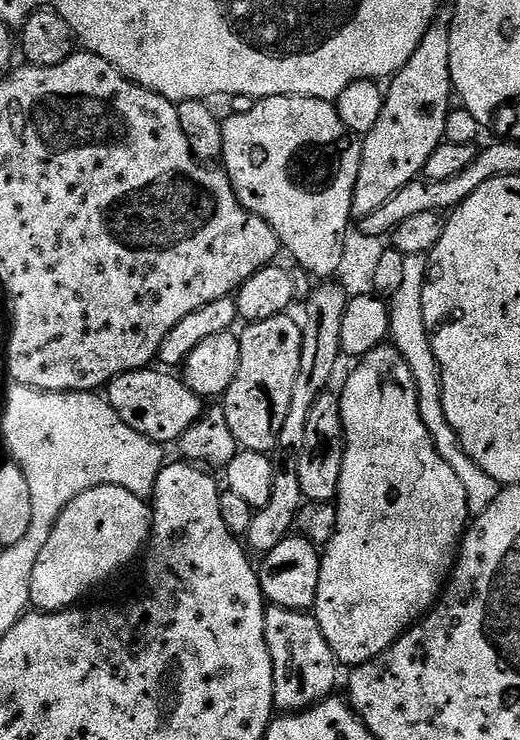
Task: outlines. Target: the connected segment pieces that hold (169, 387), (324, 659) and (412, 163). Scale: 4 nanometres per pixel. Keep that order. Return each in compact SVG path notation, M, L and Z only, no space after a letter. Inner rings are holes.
M155 367L139 368L137 372L127 372L116 376L106 385L108 405L130 426L146 438L161 446L175 445L194 422L198 422L206 411L202 397L190 390L179 375L171 376L171 371L155 372Z
M269 607L264 613L266 646L272 659L274 674L274 708L277 713L304 712L316 704L329 699L336 688L336 655L330 650L311 611Z
M443 18L433 20L426 30L422 42L418 42L418 50L402 66L402 70L391 77L390 83L384 92L382 114L378 114L378 122L374 122L374 130L370 130L360 145L360 165L358 166L358 182L354 182L354 198L352 199L352 215L363 218L374 214L381 206L386 206L398 190L411 184L423 173L426 158L434 154L434 150L445 141L447 118L450 113L448 103L454 100L452 75L450 74L450 34L452 29L449 21Z

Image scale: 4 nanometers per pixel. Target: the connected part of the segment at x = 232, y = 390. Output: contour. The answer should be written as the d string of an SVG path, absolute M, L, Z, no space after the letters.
M285 314L266 318L262 322L248 324L245 332L239 333L238 374L223 394L222 407L226 414L226 422L230 422L230 434L234 434L237 445L243 451L271 453L279 445L286 414L290 414L290 394L294 394L294 378L298 378L298 366L302 362L304 341L301 321L291 320L290 317L291 315Z

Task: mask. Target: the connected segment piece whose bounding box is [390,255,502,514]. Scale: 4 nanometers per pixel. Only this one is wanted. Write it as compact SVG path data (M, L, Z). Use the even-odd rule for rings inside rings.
M427 255L405 256L404 261L406 267L402 270L402 286L398 286L396 293L390 297L390 340L402 354L402 358L406 358L406 366L410 366L414 374L414 382L418 390L418 410L422 414L422 422L426 422L426 430L430 430L434 438L434 446L438 454L442 454L442 458L450 462L450 470L454 470L454 474L458 474L458 478L461 479L462 486L466 486L469 513L479 514L487 510L490 502L494 502L494 498L498 498L502 485L494 478L490 478L490 474L483 472L478 462L474 462L470 454L462 450L462 442L458 442L458 434L454 434L454 426L446 422L446 410L442 410L440 367L432 353L432 338L426 330L426 322L422 314L422 290L428 277L428 258Z

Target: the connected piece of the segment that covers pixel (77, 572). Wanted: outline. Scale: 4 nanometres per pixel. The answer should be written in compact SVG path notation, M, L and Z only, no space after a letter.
M98 486L78 494L58 518L54 530L50 530L50 539L38 562L34 562L34 574L30 577L31 607L41 612L63 612L65 608L79 605L87 592L95 590L99 584L116 576L132 559L145 551L148 539L152 536L152 509L143 496L130 494L122 486Z

